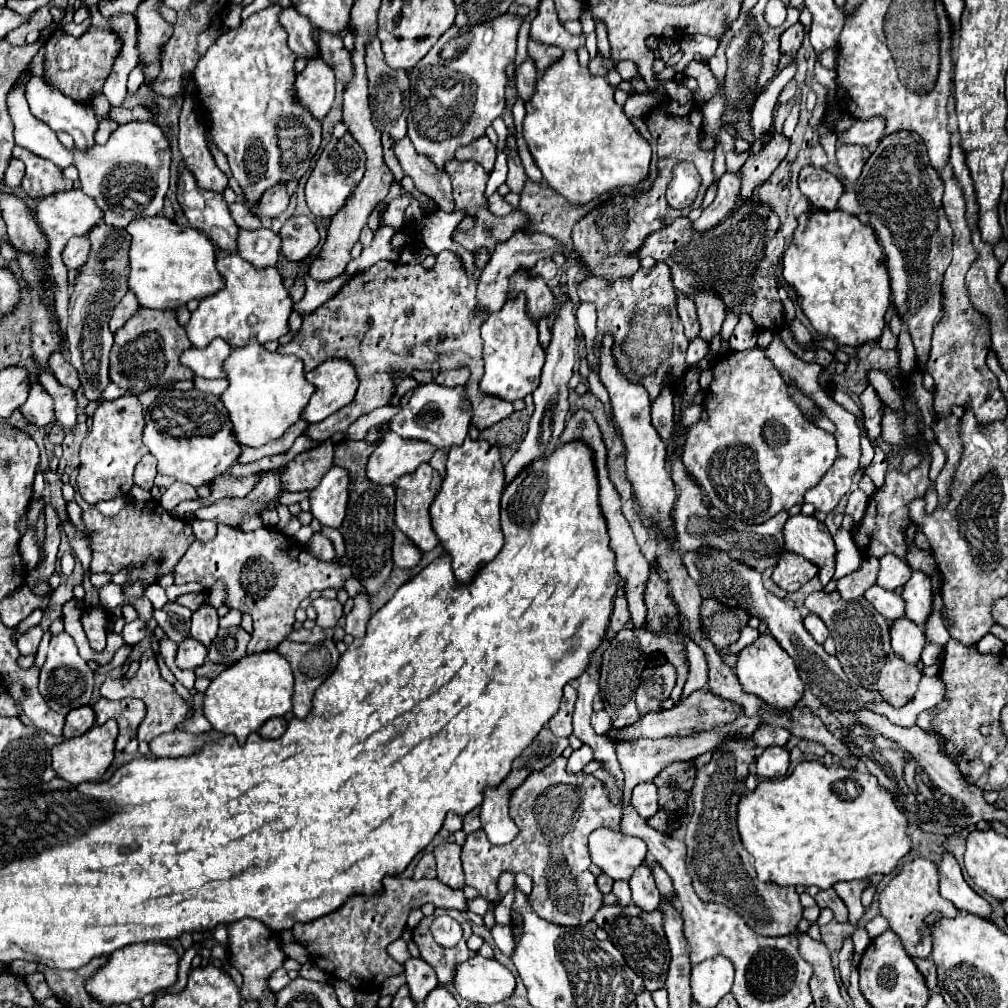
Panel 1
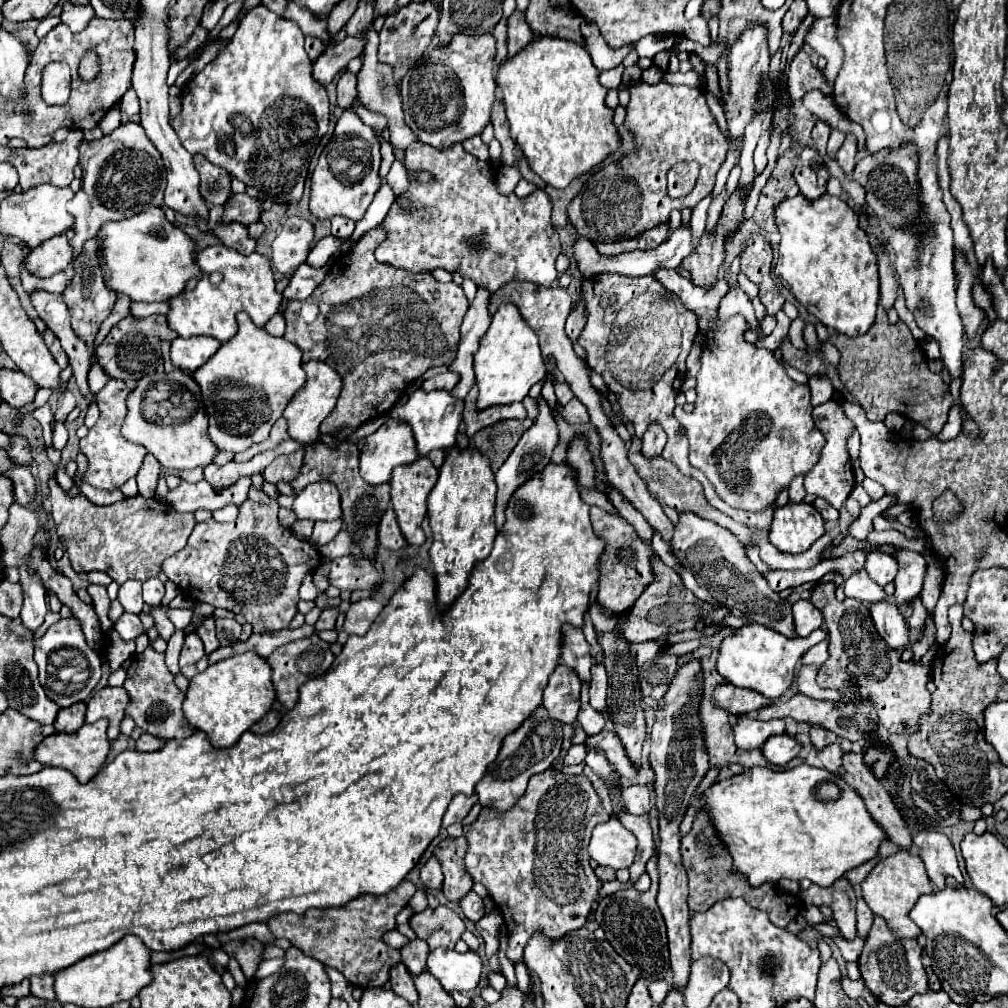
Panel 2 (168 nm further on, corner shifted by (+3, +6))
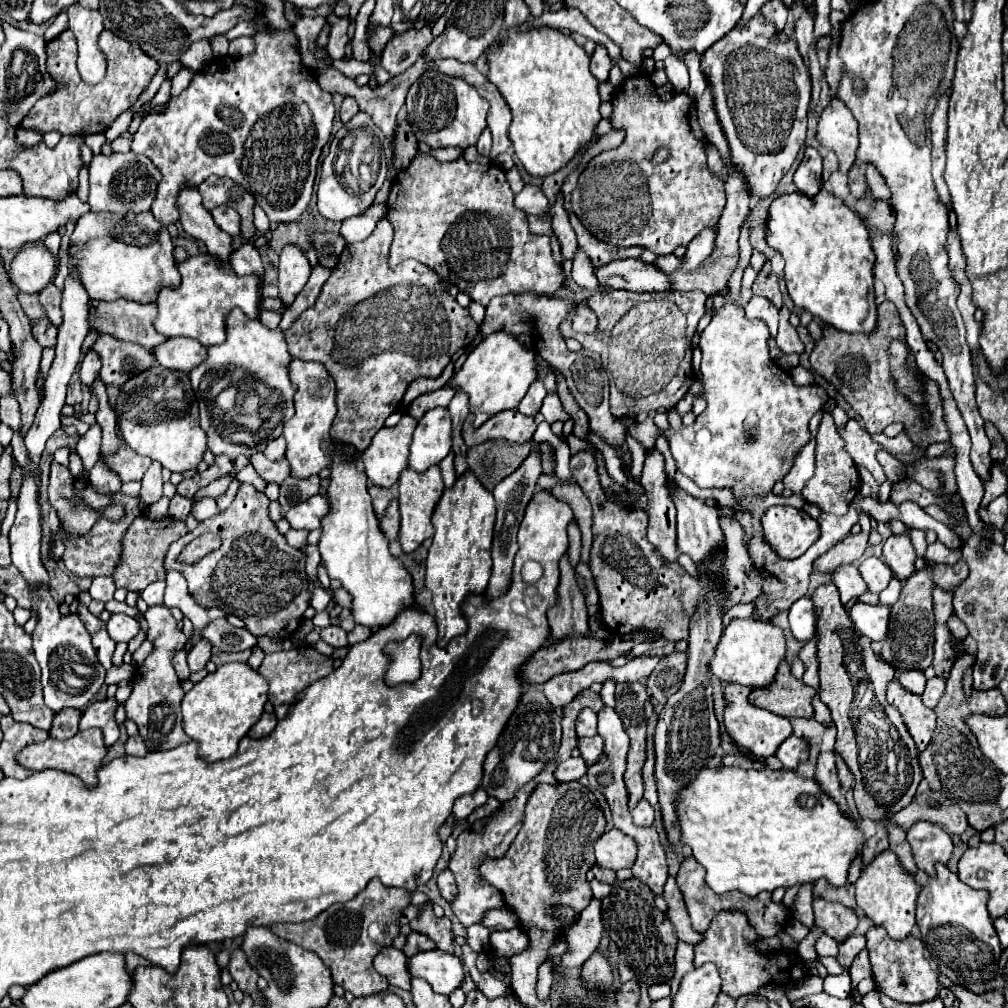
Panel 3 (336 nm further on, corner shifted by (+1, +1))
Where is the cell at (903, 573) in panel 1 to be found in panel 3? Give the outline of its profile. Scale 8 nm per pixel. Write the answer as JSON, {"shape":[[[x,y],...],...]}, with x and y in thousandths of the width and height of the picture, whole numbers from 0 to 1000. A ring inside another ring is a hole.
{"shape":[[[859,554],[851,562],[851,565],[853,565],[855,573],[859,575],[861,585],[869,587],[869,589],[873,589],[881,581],[881,577],[885,575],[885,571],[887,571],[885,565],[883,565],[883,562],[879,558],[875,558],[873,554]]]}

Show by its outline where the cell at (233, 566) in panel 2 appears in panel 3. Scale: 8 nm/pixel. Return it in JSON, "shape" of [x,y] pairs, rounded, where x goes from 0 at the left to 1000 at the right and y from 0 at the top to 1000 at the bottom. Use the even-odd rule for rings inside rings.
{"shape":[[[240,480],[232,498],[226,506],[222,506],[216,512],[210,512],[196,520],[194,526],[188,530],[214,530],[218,532],[220,540],[216,546],[204,550],[192,560],[183,560],[177,556],[177,546],[181,546],[181,536],[173,538],[165,550],[163,563],[179,567],[187,577],[188,591],[202,603],[218,603],[224,609],[232,609],[238,615],[242,615],[244,623],[252,631],[268,631],[268,633],[286,633],[292,629],[292,625],[298,621],[302,605],[308,601],[308,589],[304,585],[304,567],[302,567],[302,554],[298,546],[286,542],[284,534],[276,528],[274,520],[268,516],[266,510],[268,496],[264,490],[256,488],[250,480]]]}

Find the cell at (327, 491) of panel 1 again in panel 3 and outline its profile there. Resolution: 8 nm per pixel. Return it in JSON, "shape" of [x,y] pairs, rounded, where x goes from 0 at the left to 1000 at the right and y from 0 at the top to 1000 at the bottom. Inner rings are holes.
{"shape":[[[310,492],[300,500],[294,500],[284,508],[284,516],[288,518],[290,524],[298,526],[312,526],[319,524],[319,514],[327,508],[327,494],[325,492]]]}

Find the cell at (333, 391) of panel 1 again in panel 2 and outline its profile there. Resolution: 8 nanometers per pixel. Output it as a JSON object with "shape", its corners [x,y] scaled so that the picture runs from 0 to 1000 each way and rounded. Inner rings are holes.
{"shape":[[[319,358],[302,360],[302,368],[304,368],[304,380],[302,380],[300,388],[296,388],[296,392],[292,392],[292,396],[288,396],[288,400],[282,408],[282,414],[286,418],[288,436],[298,439],[300,443],[306,443],[306,441],[312,441],[313,438],[317,438],[317,420],[331,406],[333,396],[339,388],[339,376],[333,372],[333,368],[329,364],[325,364]]]}

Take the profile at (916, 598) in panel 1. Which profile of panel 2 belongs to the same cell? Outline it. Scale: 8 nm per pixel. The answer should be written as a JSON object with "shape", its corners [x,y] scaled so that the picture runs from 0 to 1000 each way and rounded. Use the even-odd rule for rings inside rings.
{"shape":[[[891,545],[887,547],[887,555],[891,557],[893,564],[887,574],[889,580],[889,596],[893,602],[899,602],[905,592],[909,592],[915,586],[915,576],[919,568],[919,557],[913,549]]]}

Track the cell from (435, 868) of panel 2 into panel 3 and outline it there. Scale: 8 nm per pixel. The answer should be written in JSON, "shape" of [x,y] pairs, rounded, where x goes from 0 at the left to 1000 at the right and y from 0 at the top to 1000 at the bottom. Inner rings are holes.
{"shape":[[[444,861],[435,867],[435,881],[437,881],[438,891],[448,895],[448,891],[452,889],[452,875],[450,875],[450,867]]]}

